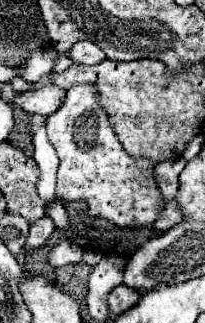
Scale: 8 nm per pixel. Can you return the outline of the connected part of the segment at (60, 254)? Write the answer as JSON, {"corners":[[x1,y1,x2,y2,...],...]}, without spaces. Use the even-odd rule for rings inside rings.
{"corners":[[64,241,60,245,56,245,52,251,50,251,50,259,48,263,56,269,56,267,62,267,62,265,68,265,68,263,80,263,82,261,82,249,74,243,74,241]]}

